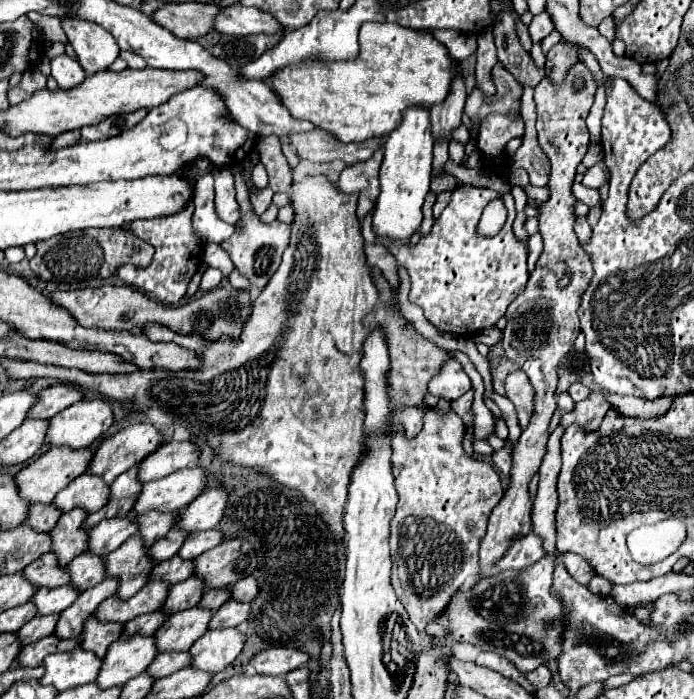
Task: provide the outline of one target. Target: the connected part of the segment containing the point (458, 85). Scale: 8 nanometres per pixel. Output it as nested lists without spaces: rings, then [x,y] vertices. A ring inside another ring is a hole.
[[[455,75],[455,81],[451,83],[451,93],[447,95],[447,101],[443,105],[435,105],[431,109],[431,125],[433,125],[433,137],[451,137],[451,131],[461,125],[461,115],[465,107],[465,83],[461,75]]]

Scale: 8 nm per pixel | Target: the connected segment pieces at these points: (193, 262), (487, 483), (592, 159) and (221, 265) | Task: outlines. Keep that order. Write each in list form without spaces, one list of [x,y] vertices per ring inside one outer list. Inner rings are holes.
[[[193,203],[189,205],[189,209],[183,209],[183,213],[175,213],[175,217],[157,217],[155,221],[143,219],[127,225],[133,235],[155,247],[155,255],[145,269],[133,269],[133,265],[121,265],[115,275],[123,279],[127,285],[145,291],[151,299],[165,303],[179,303],[187,293],[191,277],[197,273],[199,265],[203,263],[203,243],[197,237],[191,221],[193,221]]]
[[[433,409],[425,411],[423,417],[423,429],[417,437],[407,439],[403,431],[393,435],[391,439],[391,461],[393,461],[393,475],[395,477],[395,489],[399,495],[397,513],[391,521],[391,559],[393,559],[393,573],[391,583],[395,587],[397,597],[405,605],[413,625],[423,631],[429,623],[439,619],[443,615],[443,609],[447,609],[451,597],[465,585],[477,579],[479,575],[479,543],[483,539],[483,533],[487,531],[487,517],[491,515],[491,509],[499,503],[499,497],[503,497],[503,487],[499,481],[497,471],[493,465],[471,459],[463,447],[465,425],[461,417],[453,411],[445,417],[437,417]]]
[[[590,143],[588,151],[585,157],[583,158],[582,163],[587,169],[589,169],[593,165],[595,165],[595,163],[599,162],[602,159],[603,159],[603,151],[601,145]]]
[[[213,243],[213,245],[207,245],[205,249],[205,259],[207,259],[207,265],[210,267],[221,270],[221,273],[227,277],[231,273],[231,269],[234,269],[234,265],[227,257],[227,253],[221,249],[221,245]]]

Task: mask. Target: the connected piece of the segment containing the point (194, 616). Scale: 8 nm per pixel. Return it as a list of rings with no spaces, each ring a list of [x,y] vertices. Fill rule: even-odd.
[[[187,609],[173,613],[169,621],[155,631],[157,647],[161,653],[165,651],[189,651],[191,645],[207,633],[207,625],[213,617],[211,609]]]

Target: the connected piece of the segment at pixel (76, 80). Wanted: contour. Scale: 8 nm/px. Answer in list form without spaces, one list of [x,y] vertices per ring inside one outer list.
[[[57,55],[51,59],[51,75],[61,89],[73,89],[85,79],[85,71],[79,61],[69,55]]]

